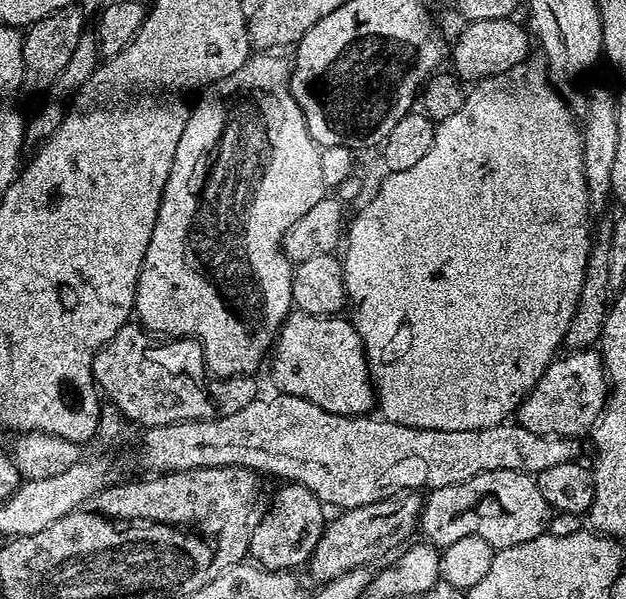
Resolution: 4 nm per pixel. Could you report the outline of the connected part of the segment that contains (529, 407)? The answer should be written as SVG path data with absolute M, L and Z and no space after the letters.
M593 348L574 351L571 357L555 359L544 371L530 392L522 399L516 410L517 424L528 431L536 431L549 437L581 438L581 433L589 434L602 416L608 396L606 363L601 352Z

